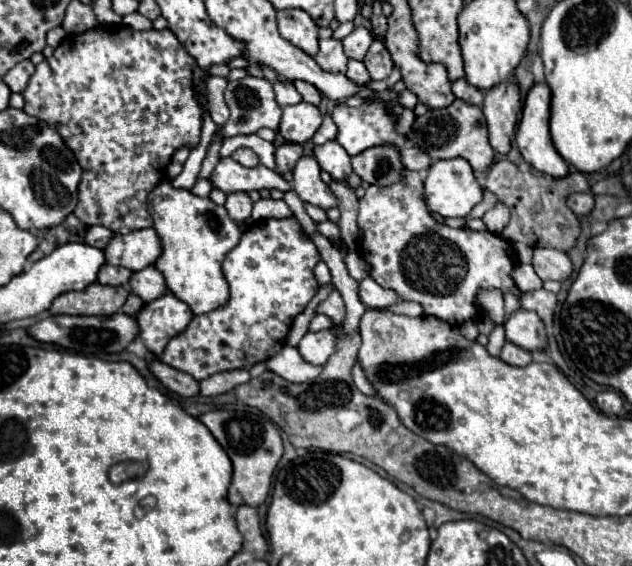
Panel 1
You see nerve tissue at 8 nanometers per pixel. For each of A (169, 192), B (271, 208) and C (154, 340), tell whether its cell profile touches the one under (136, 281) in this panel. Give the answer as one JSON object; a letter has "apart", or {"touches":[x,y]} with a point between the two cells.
{"A":{"touches":[162,276]},"B":"apart","C":{"touches":[157,297]}}

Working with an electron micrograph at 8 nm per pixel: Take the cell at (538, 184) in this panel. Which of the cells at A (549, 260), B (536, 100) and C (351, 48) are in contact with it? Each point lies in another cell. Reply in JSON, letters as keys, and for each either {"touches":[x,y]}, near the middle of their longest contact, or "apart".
{"A":{"touches":[551,247]},"B":{"touches":[556,177]},"C":"apart"}

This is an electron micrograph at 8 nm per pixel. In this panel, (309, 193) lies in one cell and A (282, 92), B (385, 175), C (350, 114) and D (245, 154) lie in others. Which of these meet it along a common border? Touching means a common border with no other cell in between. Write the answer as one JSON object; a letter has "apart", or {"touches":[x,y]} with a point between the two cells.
{"A":"apart","B":"apart","C":"apart","D":"apart"}

